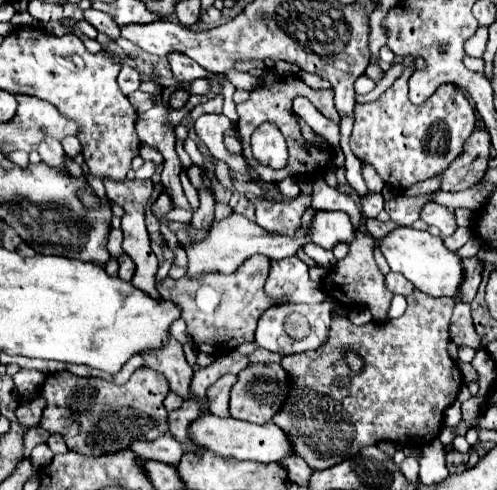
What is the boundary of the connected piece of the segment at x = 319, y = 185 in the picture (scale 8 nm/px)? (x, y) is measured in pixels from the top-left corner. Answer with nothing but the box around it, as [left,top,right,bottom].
[312,180,362,230]

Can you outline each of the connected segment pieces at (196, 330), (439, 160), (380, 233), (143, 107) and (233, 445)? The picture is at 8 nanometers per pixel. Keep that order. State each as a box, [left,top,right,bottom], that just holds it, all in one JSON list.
[[156,256,274,356],[350,56,476,190],[366,220,400,240],[128,90,152,112],[190,414,294,462]]

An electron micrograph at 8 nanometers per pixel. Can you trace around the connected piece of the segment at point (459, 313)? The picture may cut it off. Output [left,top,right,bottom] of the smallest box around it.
[450,302,480,350]

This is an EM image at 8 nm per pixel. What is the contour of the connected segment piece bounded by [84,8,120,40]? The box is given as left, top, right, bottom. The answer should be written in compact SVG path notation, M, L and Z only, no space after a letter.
M90 8L90 10L84 10L84 16L98 32L104 32L110 40L118 40L120 38L120 26L108 14Z

